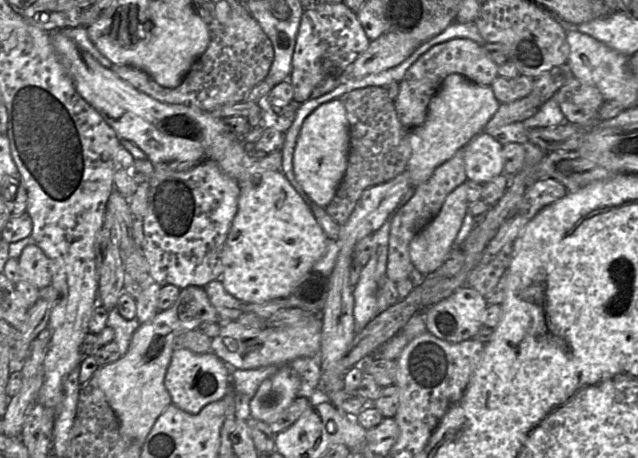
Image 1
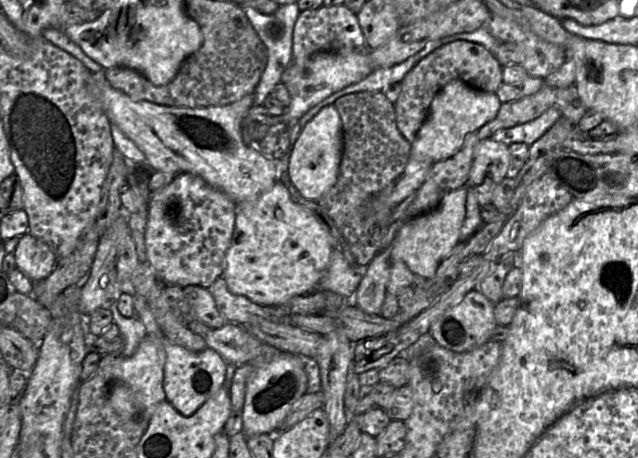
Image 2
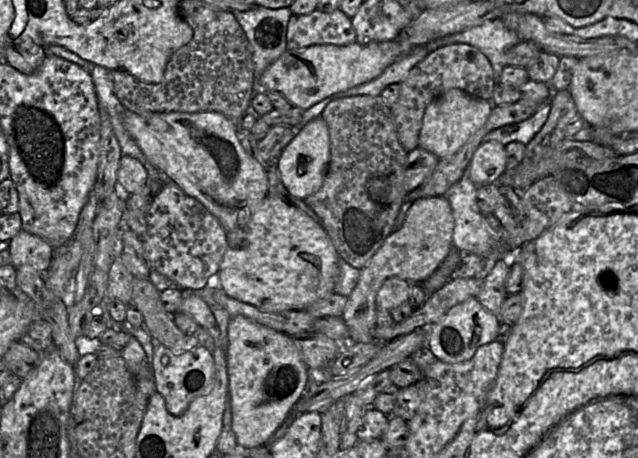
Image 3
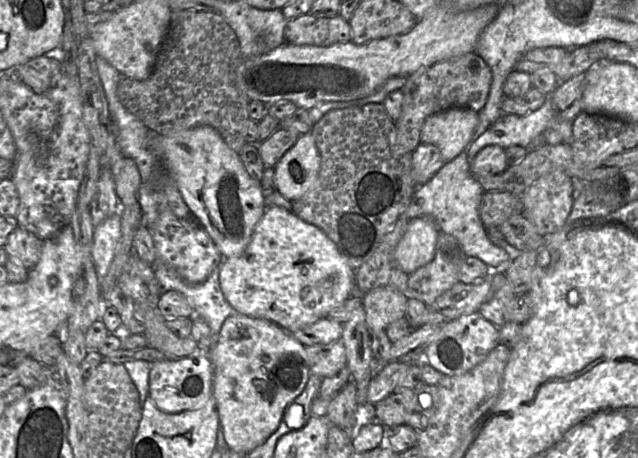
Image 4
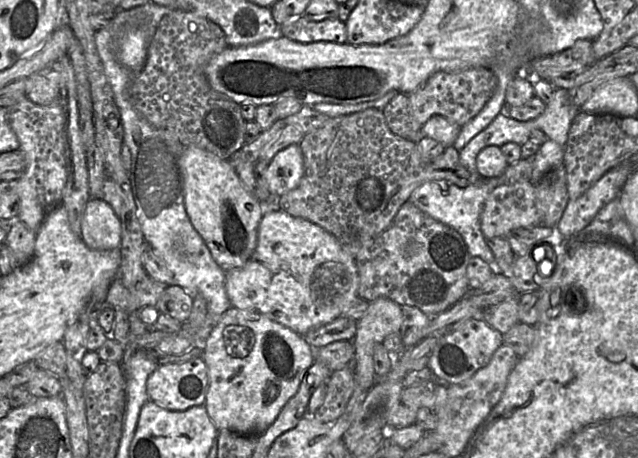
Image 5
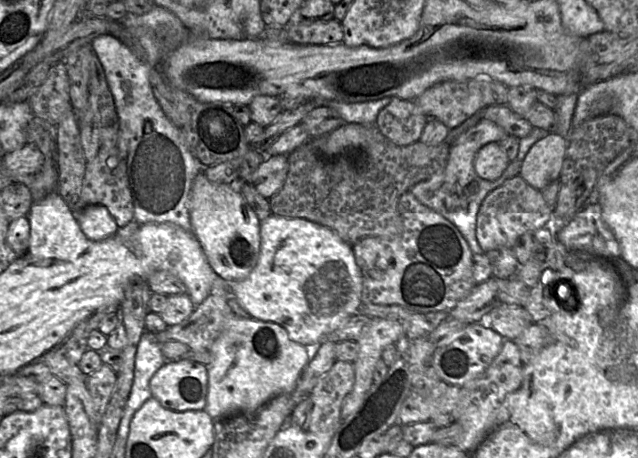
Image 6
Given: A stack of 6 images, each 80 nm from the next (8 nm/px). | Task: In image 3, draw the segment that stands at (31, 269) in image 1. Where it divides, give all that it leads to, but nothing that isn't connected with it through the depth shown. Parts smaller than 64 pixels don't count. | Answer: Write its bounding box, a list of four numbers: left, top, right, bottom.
[8,230,54,274]

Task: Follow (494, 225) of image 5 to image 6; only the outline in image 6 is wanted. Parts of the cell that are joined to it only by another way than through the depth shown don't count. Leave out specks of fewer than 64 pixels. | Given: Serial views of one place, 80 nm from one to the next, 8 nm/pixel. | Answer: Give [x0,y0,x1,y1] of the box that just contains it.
[476,176,552,253]

